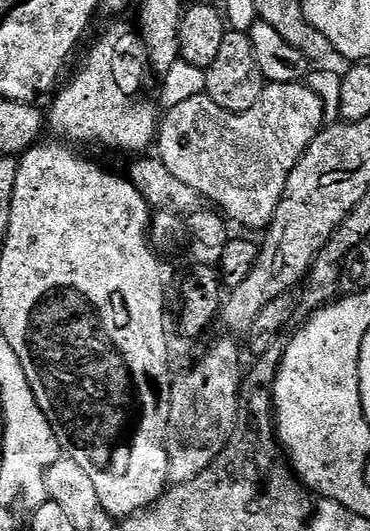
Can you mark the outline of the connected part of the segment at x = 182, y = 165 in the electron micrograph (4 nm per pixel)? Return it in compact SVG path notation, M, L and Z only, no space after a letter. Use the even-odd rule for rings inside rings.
M267 83L266 89L262 92L260 102L256 102L256 106L252 106L252 110L247 112L229 112L220 106L216 106L216 102L212 102L212 98L208 95L200 95L190 98L186 102L181 102L178 106L172 108L161 117L158 126L158 135L156 137L157 159L164 162L164 166L168 166L168 170L172 170L172 174L176 174L176 178L182 179L188 186L192 186L194 190L199 192L203 201L209 202L211 205L217 206L231 221L235 220L238 224L243 224L246 228L259 228L265 230L270 226L270 219L276 214L280 198L286 189L288 182L288 174L292 174L292 170L296 166L296 162L300 162L300 158L308 150L308 146L318 137L322 131L326 120L326 108L322 105L322 100L310 88L305 88L305 83L296 84L271 84Z

